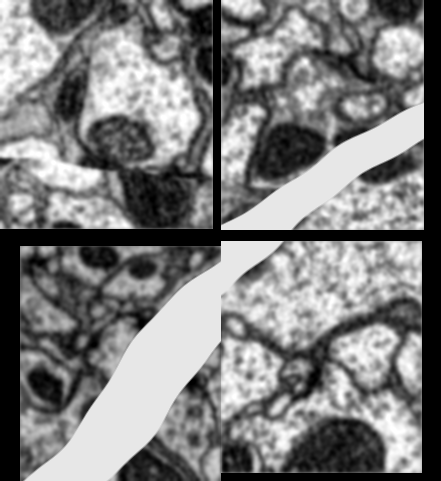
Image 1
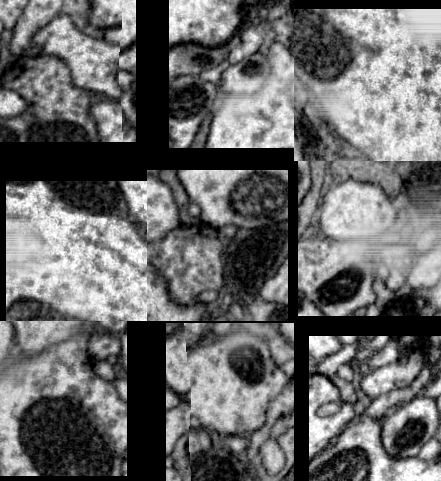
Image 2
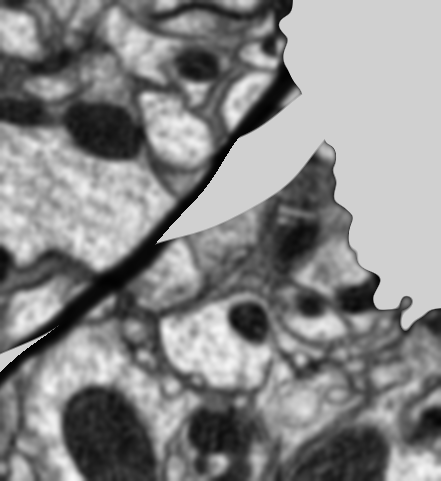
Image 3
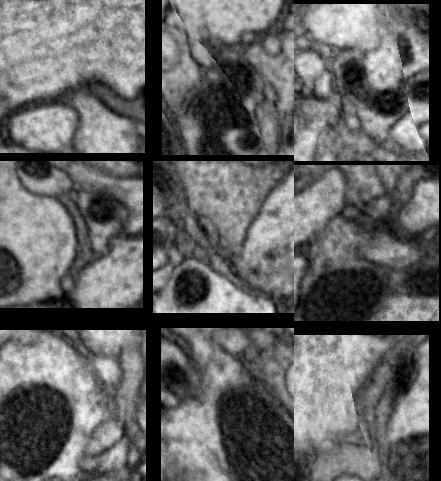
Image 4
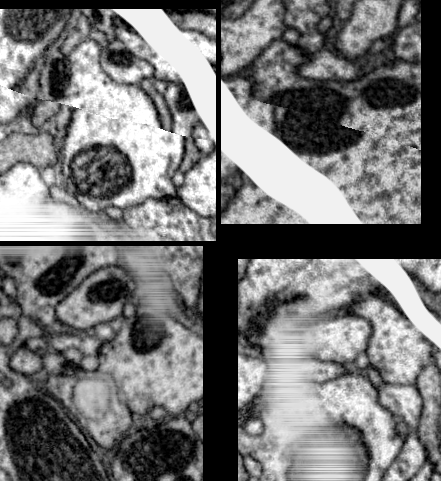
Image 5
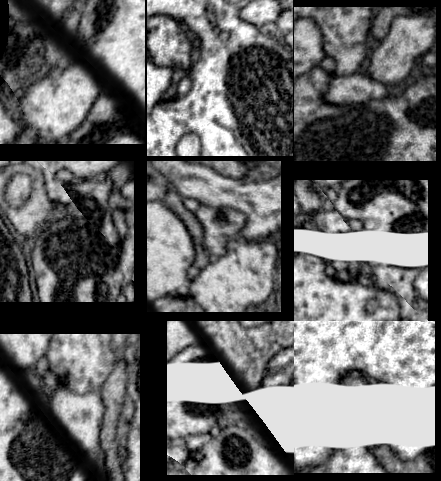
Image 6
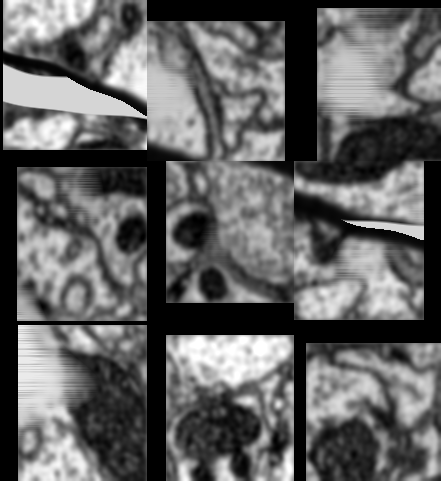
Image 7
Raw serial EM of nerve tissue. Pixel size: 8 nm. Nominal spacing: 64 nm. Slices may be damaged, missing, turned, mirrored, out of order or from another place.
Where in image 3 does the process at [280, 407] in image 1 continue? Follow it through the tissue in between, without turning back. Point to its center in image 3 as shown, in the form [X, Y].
[171, 385]

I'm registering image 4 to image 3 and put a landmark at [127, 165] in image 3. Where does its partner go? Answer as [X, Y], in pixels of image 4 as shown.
[17, 3]

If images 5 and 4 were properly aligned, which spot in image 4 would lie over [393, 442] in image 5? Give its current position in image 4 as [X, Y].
[93, 410]

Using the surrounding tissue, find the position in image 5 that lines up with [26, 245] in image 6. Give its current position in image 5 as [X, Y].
[101, 451]

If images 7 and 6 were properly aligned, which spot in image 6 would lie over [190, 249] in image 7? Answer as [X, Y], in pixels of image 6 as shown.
[210, 419]

